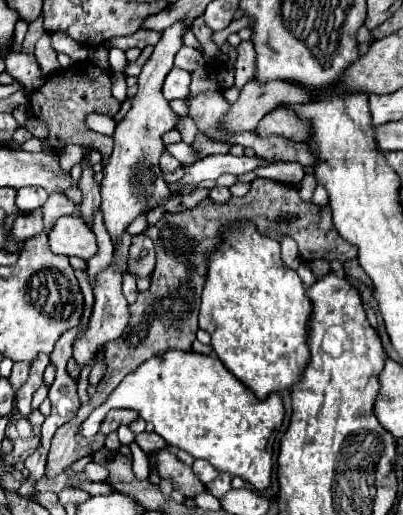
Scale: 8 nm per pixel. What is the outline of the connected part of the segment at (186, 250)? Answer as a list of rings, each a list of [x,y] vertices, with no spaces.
[[[257,178],[251,182],[251,190],[243,198],[229,198],[225,204],[217,204],[211,198],[201,200],[195,208],[181,210],[181,212],[165,212],[161,220],[153,226],[149,226],[143,234],[153,240],[155,244],[155,270],[151,274],[151,286],[145,292],[139,292],[137,302],[129,306],[129,324],[125,332],[105,344],[105,362],[107,372],[103,380],[97,384],[97,394],[89,398],[87,404],[83,404],[75,416],[75,420],[63,424],[53,440],[51,450],[45,464],[45,476],[53,480],[59,476],[67,466],[71,466],[75,460],[87,456],[93,452],[93,446],[99,444],[95,440],[87,440],[77,432],[79,424],[97,408],[101,406],[109,394],[119,386],[119,382],[133,372],[141,362],[151,358],[153,354],[163,354],[165,350],[191,350],[191,344],[195,340],[197,332],[197,312],[199,312],[199,300],[203,292],[203,284],[207,280],[207,268],[211,252],[221,248],[223,244],[223,230],[227,230],[231,224],[241,222],[253,222],[257,230],[281,242],[285,234],[293,234],[293,240],[299,246],[299,256],[303,262],[311,262],[317,258],[323,260],[351,260],[357,256],[357,248],[343,240],[339,232],[333,226],[331,208],[329,206],[317,206],[313,202],[303,202],[297,194],[297,188],[291,188],[287,184],[269,180],[269,178]]]

